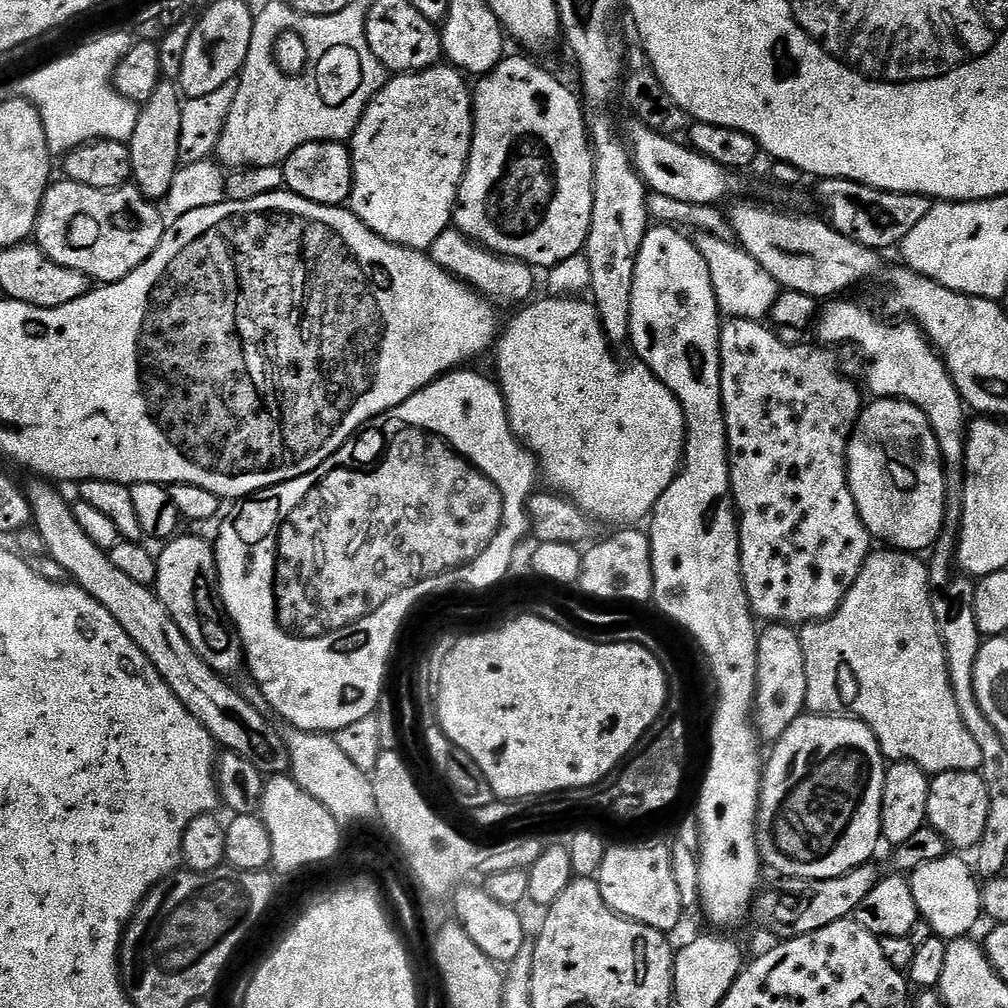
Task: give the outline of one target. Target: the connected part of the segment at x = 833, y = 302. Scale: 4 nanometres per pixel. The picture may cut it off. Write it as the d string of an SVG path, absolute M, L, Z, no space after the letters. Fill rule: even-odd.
M832 298L828 304L819 309L818 319L814 324L814 332L820 335L819 343L824 346L836 346L832 344L853 344L860 351L860 356L864 359L864 384L863 387L873 393L876 398L899 398L918 406L922 414L930 422L930 426L936 435L936 441L940 447L940 457L944 463L944 485L946 486L946 498L948 503L944 513L944 522L948 526L959 525L960 510L964 502L964 437L966 435L966 405L964 399L958 394L954 386L952 376L948 373L948 368L944 365L944 359L939 352L932 347L931 340L924 335L920 325L915 322L892 322L887 324L884 320L879 320L872 312L867 312L862 305L852 298Z

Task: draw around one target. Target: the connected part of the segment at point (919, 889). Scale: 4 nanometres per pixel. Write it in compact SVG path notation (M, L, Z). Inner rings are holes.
M949 854L942 858L934 858L934 862L925 862L910 874L910 883L916 911L919 919L929 924L931 935L947 942L960 936L968 936L982 920L980 910L981 881L974 871L973 865L963 860L963 855Z

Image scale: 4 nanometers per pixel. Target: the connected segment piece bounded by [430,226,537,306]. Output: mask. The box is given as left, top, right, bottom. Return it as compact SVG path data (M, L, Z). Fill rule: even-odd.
M450 226L438 238L434 238L430 249L432 261L442 266L457 280L463 280L470 288L476 289L494 302L502 304L523 305L533 299L532 291L536 288L537 273L521 260L510 260L507 256L499 256L482 244L477 244L472 237L462 234L460 229Z

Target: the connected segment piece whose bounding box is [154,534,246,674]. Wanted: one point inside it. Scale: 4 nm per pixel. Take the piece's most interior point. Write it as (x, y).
(186, 583)

